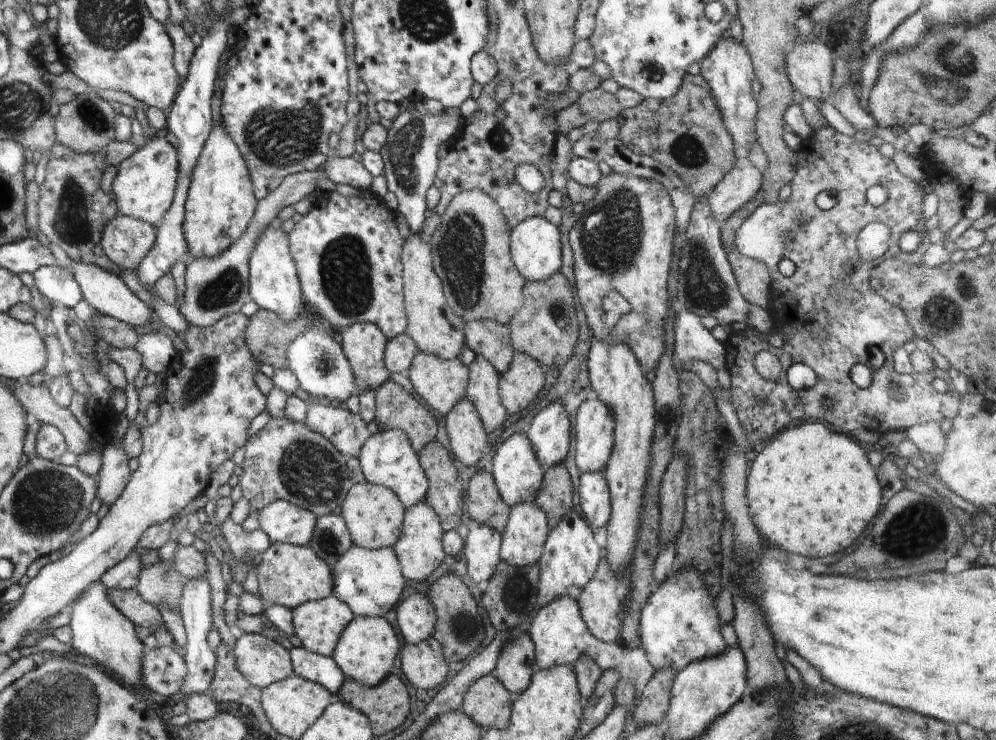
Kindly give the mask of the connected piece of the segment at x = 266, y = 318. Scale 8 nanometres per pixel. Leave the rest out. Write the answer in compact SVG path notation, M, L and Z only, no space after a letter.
M259 309L249 318L244 341L256 362L265 363L274 369L285 369L288 346L314 323L325 331L332 331L323 322L318 322L308 311L300 314L295 320L284 323L272 312Z

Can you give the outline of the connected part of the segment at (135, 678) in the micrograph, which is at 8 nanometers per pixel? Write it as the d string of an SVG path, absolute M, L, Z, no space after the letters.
M101 583L92 586L84 596L75 600L68 613L73 655L81 652L89 656L96 664L100 664L105 672L112 672L121 683L138 689L143 676L143 666L140 666L140 662L143 662L145 646L138 640L134 624L112 605L107 589Z

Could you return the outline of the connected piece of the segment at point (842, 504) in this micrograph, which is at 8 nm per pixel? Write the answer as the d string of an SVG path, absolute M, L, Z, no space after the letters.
M800 422L792 425L788 430L784 429L783 432L771 440L770 444L756 456L750 468L750 474L747 477L747 490L746 497L748 500L749 514L752 518L753 524L757 527L759 534L762 536L763 541L768 545L774 546L784 553L799 554L800 556L817 558L822 560L830 560L832 554L838 554L842 550L846 550L848 546L852 546L860 534L866 530L866 526L872 522L872 518L878 514L880 510L880 502L882 502L879 481L877 480L876 468L874 468L867 458L867 454L859 446L850 434L841 430L830 430L820 422Z

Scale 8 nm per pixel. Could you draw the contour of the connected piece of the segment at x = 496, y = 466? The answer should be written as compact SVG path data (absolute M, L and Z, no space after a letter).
M525 432L512 434L508 440L499 445L494 458L492 458L489 472L500 497L510 508L520 502L534 502L545 474Z

